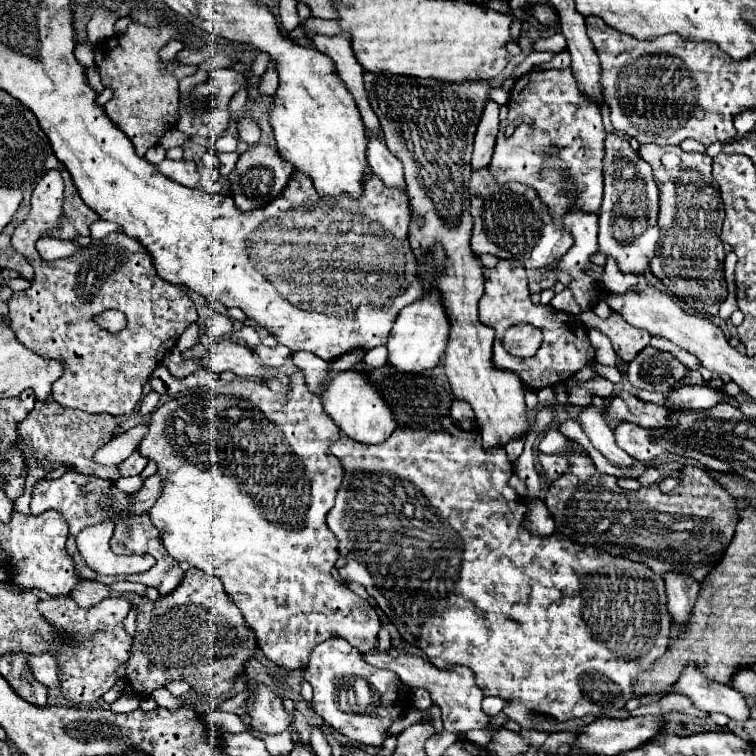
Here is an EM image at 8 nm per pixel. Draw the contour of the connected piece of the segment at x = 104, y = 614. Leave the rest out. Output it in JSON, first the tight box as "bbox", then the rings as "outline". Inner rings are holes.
{"bbox":[37,595,131,705],"outline":[[[111,595],[101,605],[93,609],[81,609],[75,605],[71,597],[49,597],[37,603],[39,611],[55,625],[55,629],[61,629],[61,633],[79,633],[85,637],[91,637],[81,647],[65,645],[57,655],[61,661],[61,693],[65,699],[77,703],[77,705],[89,705],[103,697],[113,685],[115,685],[115,669],[119,663],[127,661],[131,655],[131,637],[125,633],[123,619],[129,613],[129,601],[121,595]]]}

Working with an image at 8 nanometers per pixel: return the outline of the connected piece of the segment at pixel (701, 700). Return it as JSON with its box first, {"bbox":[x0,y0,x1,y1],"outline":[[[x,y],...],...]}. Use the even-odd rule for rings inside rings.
{"bbox":[665,663,749,721],"outline":[[[693,663],[685,665],[677,685],[673,685],[671,691],[665,691],[665,695],[669,693],[689,697],[693,705],[705,713],[719,711],[735,721],[745,721],[749,717],[747,701],[731,685],[717,685],[717,681],[709,681],[709,677],[701,673],[701,667]]]}

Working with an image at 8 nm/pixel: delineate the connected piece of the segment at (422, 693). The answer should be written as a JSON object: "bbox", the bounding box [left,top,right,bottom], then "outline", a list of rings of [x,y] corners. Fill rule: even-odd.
{"bbox":[413,689,433,709],"outline":[[[415,689],[413,691],[413,705],[417,709],[429,709],[433,705],[433,701],[431,701],[431,697],[429,697],[429,693],[425,689]]]}

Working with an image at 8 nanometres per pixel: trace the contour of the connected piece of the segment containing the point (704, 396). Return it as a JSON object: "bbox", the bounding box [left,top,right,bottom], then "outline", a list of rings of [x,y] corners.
{"bbox":[667,385,723,409],"outline":[[[681,385],[681,387],[669,391],[667,401],[675,407],[709,409],[709,407],[721,403],[723,399],[721,399],[721,393],[717,389],[711,389],[705,385]]]}

